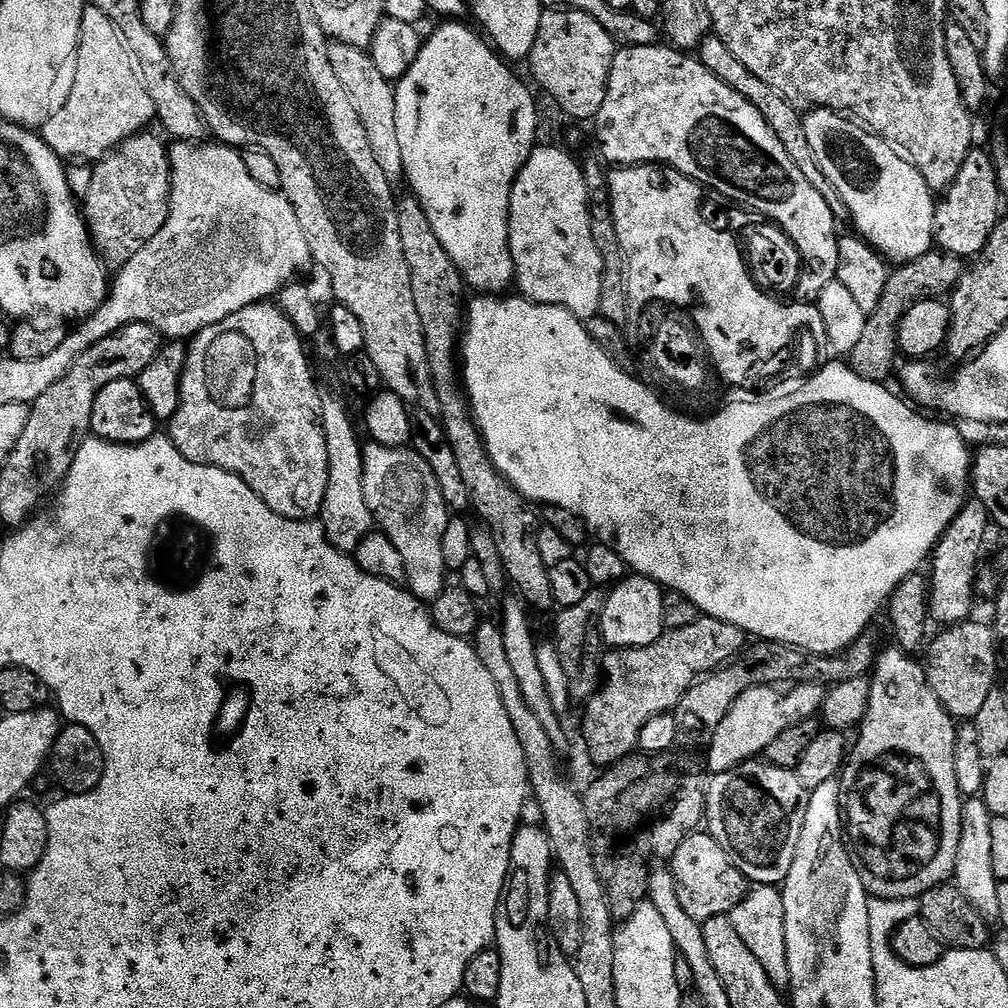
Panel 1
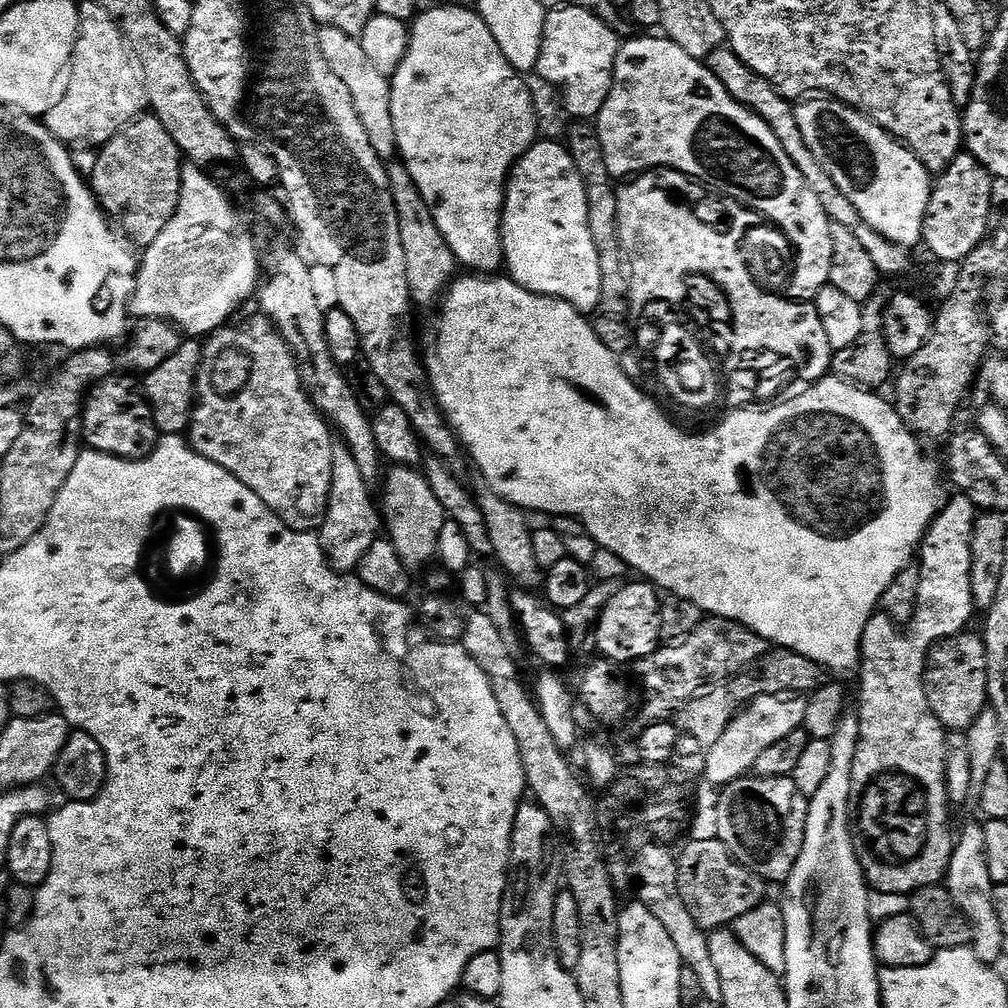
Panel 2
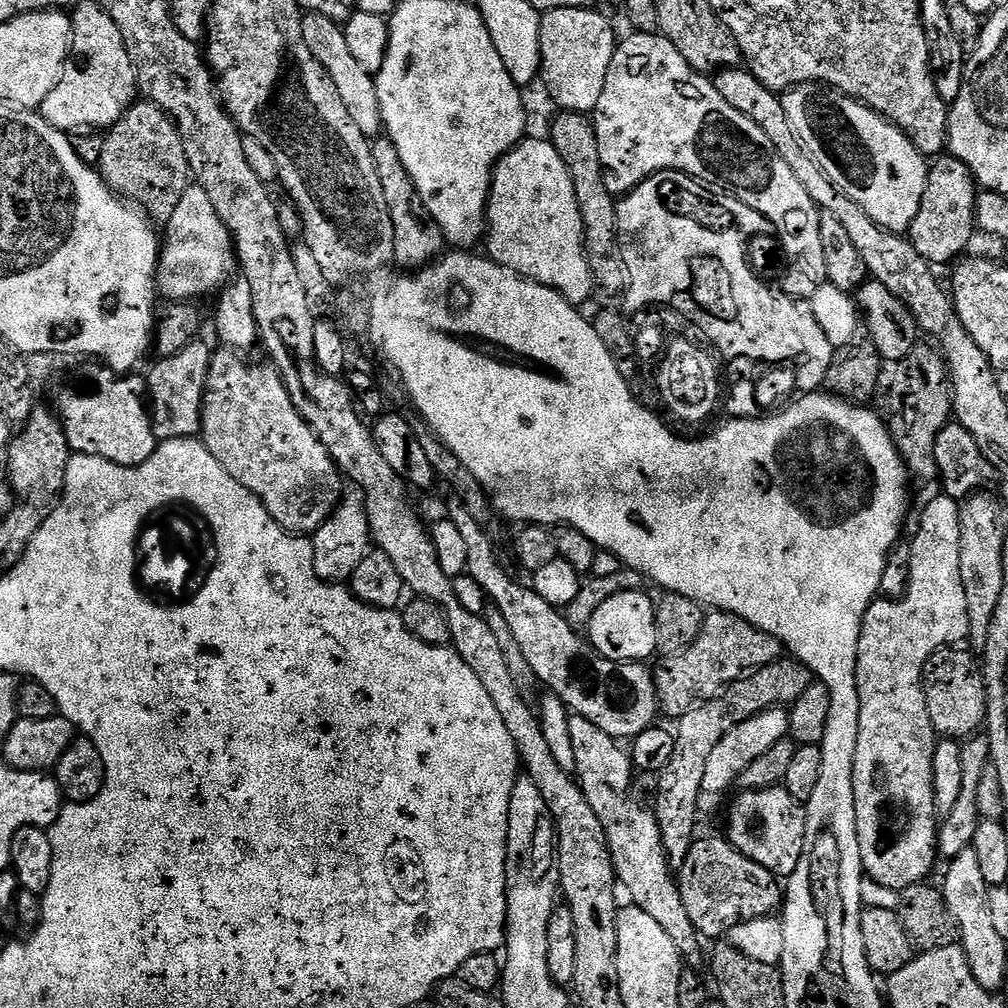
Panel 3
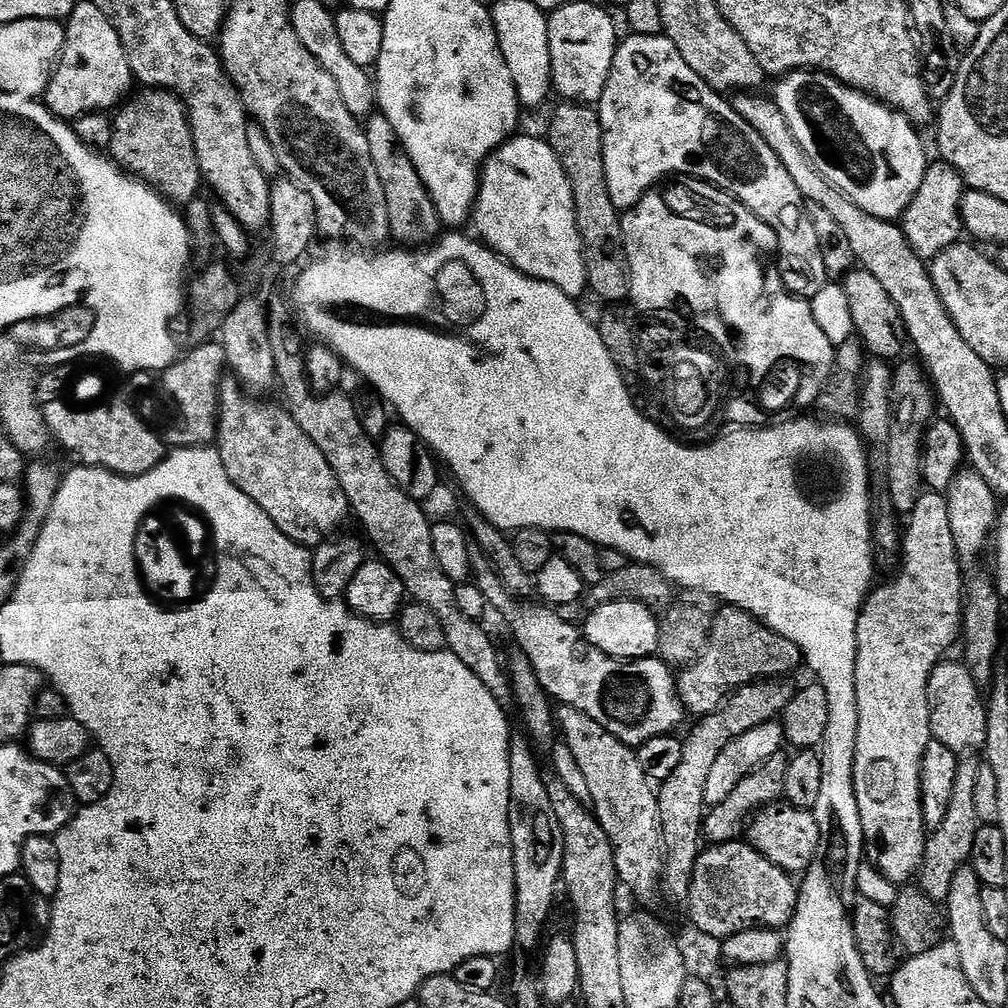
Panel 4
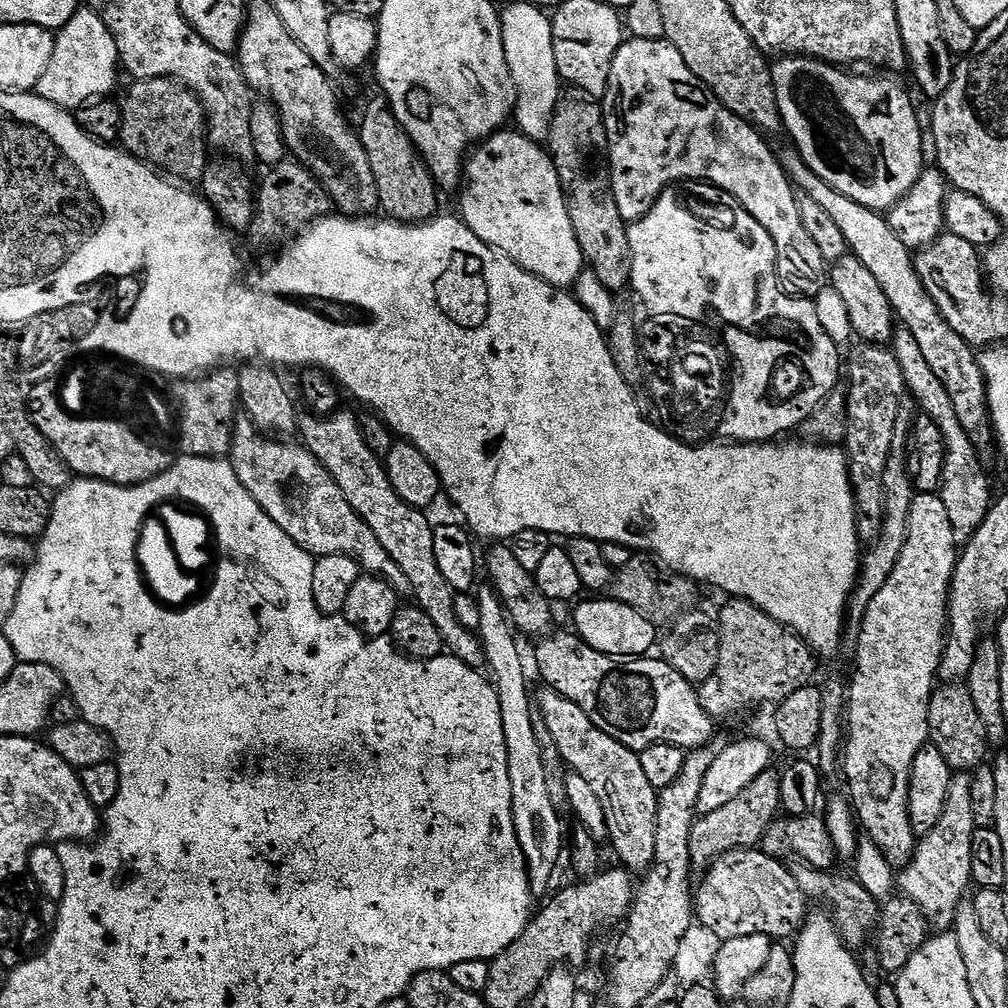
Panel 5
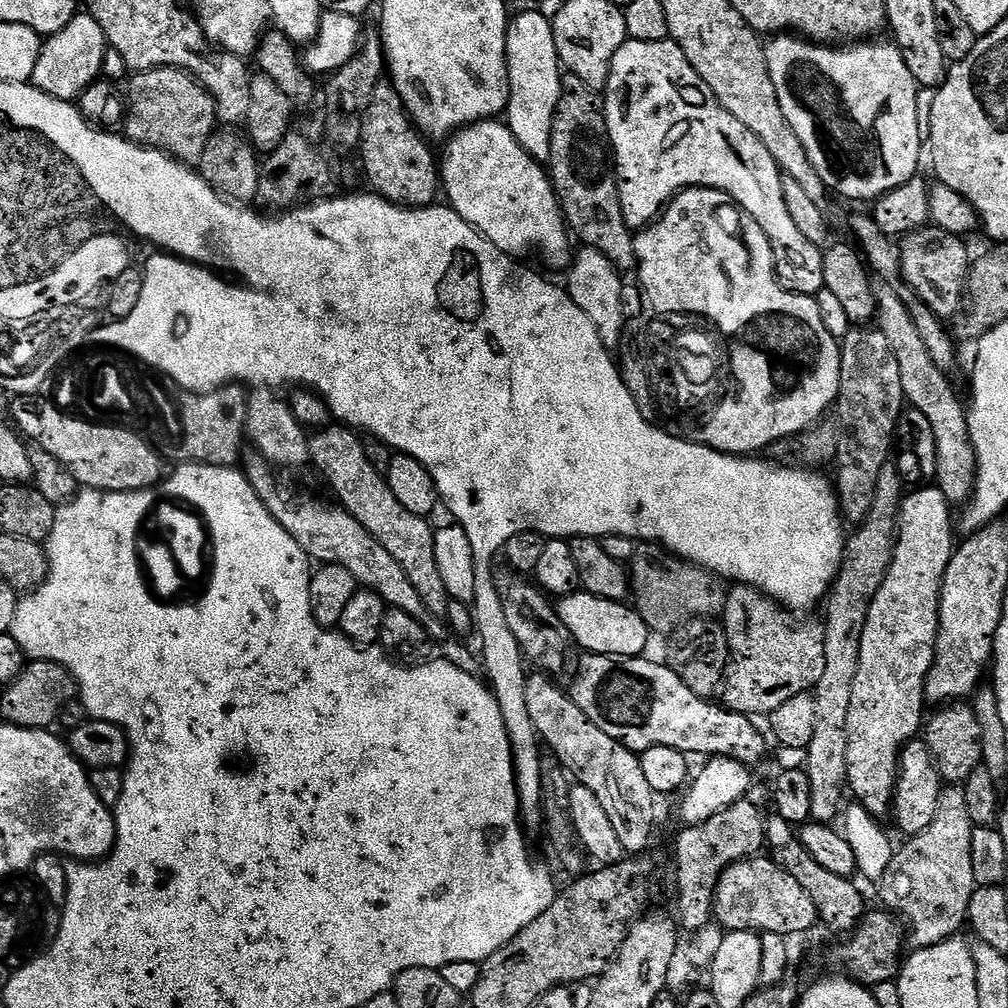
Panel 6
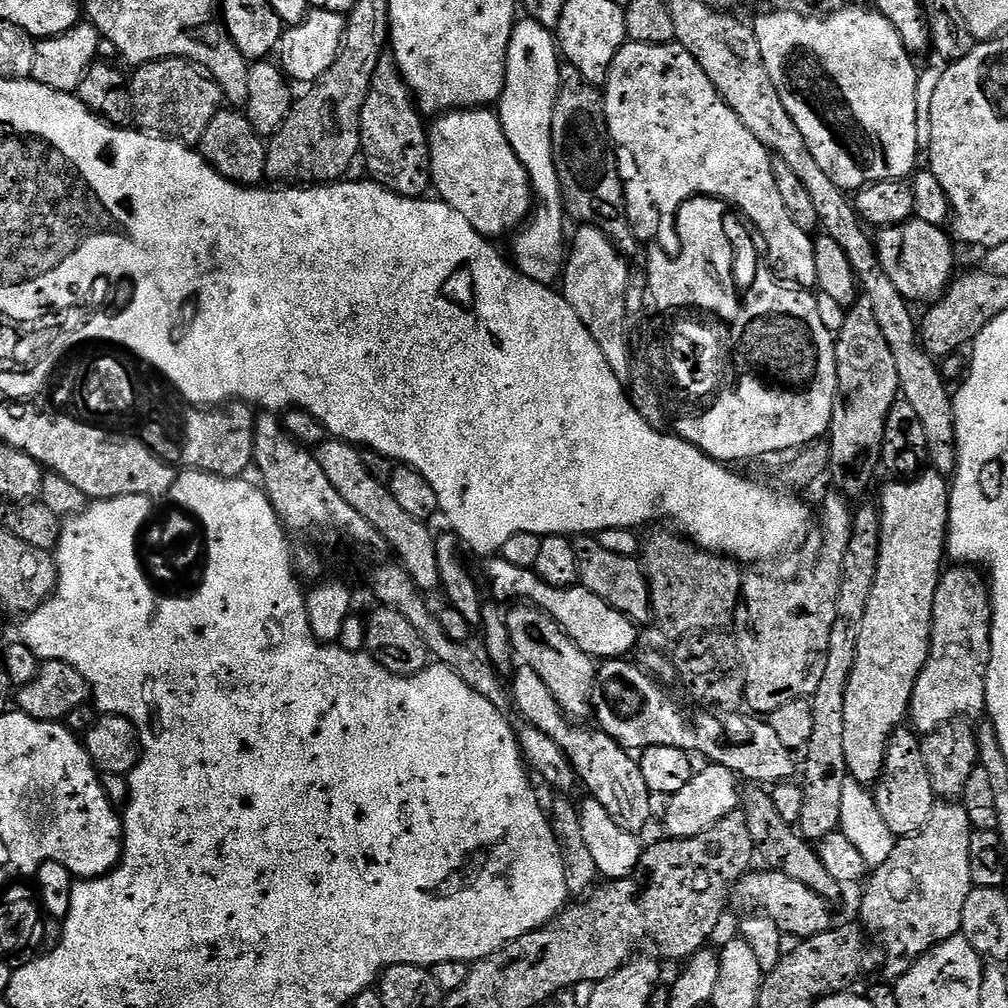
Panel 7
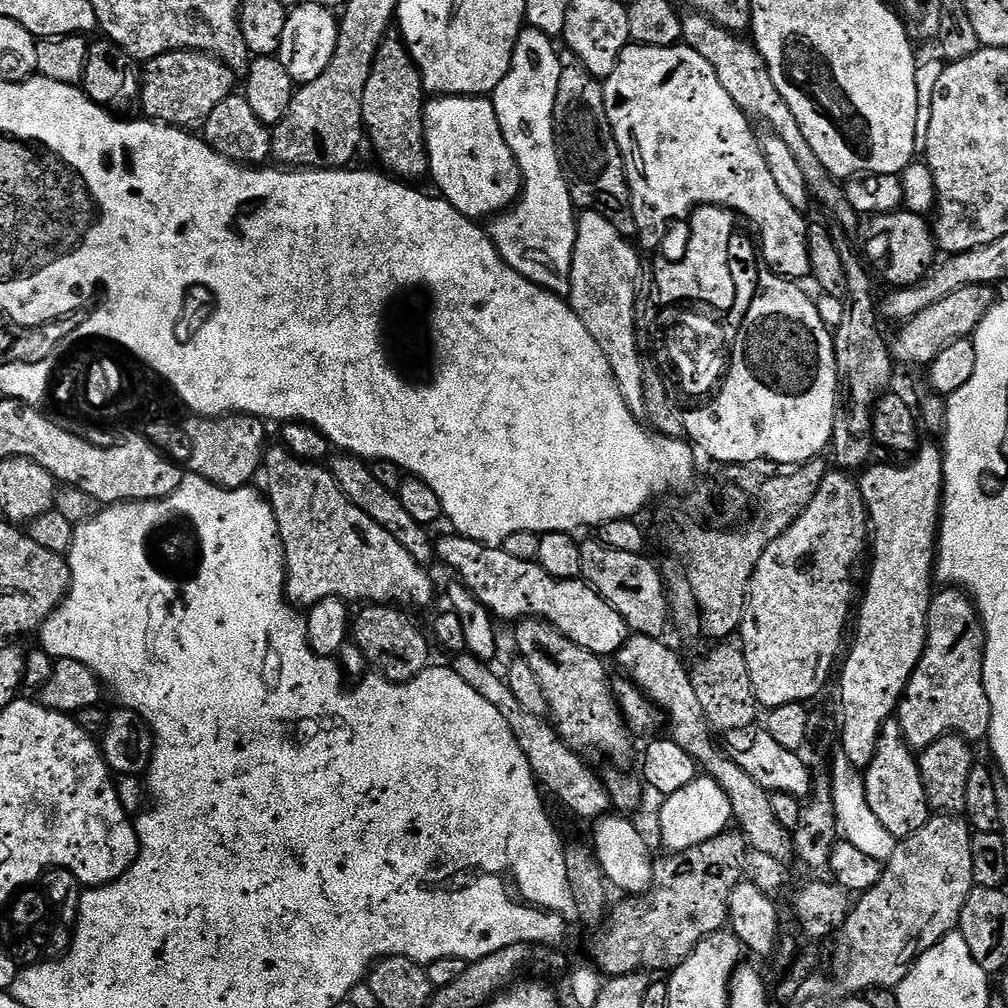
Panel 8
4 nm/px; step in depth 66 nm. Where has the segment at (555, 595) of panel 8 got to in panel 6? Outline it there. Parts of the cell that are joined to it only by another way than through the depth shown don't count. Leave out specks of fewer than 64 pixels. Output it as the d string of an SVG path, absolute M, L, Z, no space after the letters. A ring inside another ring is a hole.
M586 591L575 592L573 596L561 596L555 605L560 621L566 626L569 637L594 656L639 656L648 648L650 633L646 622L636 613L635 607L619 600L598 598Z

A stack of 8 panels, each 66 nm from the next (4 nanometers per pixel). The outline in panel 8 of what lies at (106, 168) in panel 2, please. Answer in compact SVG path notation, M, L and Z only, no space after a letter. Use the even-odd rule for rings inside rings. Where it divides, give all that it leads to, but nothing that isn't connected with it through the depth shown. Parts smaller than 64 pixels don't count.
M167 52L147 61L138 84L140 108L145 117L158 124L185 130L203 129L210 114L227 96L233 95L237 77L225 67L223 61L206 52Z

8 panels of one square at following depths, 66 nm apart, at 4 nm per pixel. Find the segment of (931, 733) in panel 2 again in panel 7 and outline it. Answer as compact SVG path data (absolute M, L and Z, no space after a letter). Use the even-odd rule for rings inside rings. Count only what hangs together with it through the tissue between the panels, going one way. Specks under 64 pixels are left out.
M927 471L909 484L886 485L880 492L880 500L878 499L880 510L878 574L874 578L874 590L870 590L870 602L866 605L866 618L862 622L862 634L858 638L858 658L854 658L854 670L846 686L844 711L846 730L842 741L842 746L846 749L849 777L865 786L875 785L880 779L884 769L886 746L894 730L908 720L908 707L914 694L914 682L918 682L918 674L922 674L922 666L926 666L932 641L934 594L938 590L938 582L946 564L950 484L939 472Z

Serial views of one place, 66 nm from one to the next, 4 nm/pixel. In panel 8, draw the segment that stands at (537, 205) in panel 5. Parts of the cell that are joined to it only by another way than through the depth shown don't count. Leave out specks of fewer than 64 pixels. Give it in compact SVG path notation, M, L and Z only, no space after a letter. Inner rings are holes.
M438 96L429 99L424 106L424 141L428 147L430 180L440 187L439 195L459 215L469 221L480 222L483 216L495 218L507 212L520 199L520 167L510 146L506 146L506 138L498 126L498 114L491 99L483 96Z

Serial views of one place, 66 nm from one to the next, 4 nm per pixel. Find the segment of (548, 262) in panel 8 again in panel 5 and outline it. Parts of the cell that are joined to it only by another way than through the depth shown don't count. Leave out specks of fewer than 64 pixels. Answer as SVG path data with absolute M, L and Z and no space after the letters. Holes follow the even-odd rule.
M532 2L512 4L501 11L500 25L506 62L516 87L515 127L531 140L547 141L552 115L562 91L558 66L554 62L554 34L549 13Z

